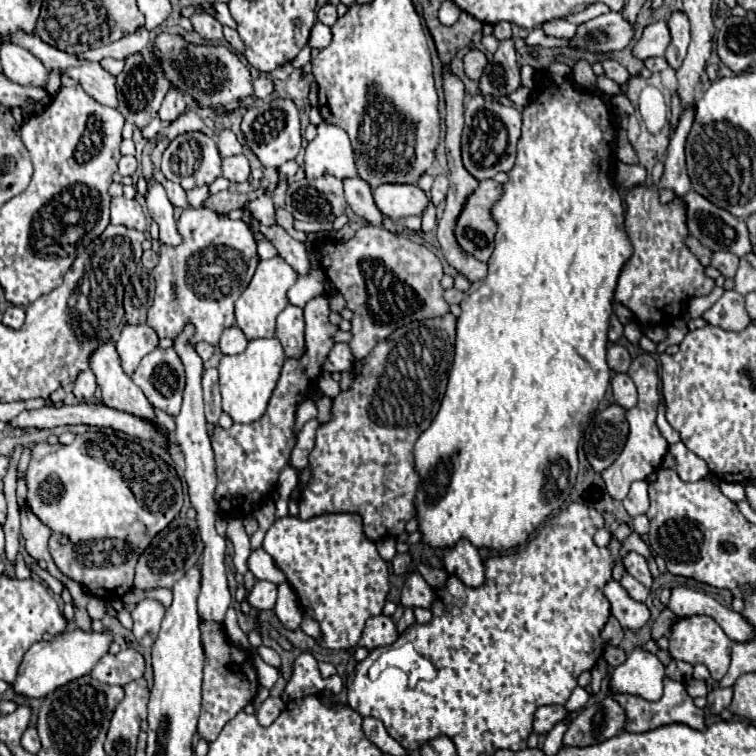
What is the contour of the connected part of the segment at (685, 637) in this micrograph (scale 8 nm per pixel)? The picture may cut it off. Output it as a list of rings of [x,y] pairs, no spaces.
[[[692,615],[692,617],[680,619],[678,623],[672,625],[672,633],[670,633],[668,641],[670,641],[668,651],[674,659],[690,663],[690,665],[698,665],[698,663],[706,665],[716,681],[720,681],[726,675],[728,665],[730,665],[730,645],[732,645],[732,641],[728,639],[728,635],[722,631],[722,627],[712,617]]]

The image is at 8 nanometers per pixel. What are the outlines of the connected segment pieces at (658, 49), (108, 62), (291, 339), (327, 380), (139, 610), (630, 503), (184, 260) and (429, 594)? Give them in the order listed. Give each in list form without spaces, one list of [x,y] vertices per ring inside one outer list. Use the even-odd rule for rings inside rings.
[[[658,21],[644,29],[640,41],[634,45],[634,55],[640,59],[664,57],[668,45],[670,45],[670,29],[664,21]]]
[[[112,57],[102,59],[100,65],[102,65],[108,73],[112,73],[112,75],[118,75],[118,73],[124,69],[124,61],[122,61],[122,59],[112,59]]]
[[[288,305],[278,315],[276,337],[280,339],[286,357],[300,357],[304,349],[304,315],[296,305]]]
[[[322,373],[322,375],[320,375],[318,387],[320,387],[320,391],[322,391],[326,397],[330,397],[330,399],[338,397],[338,393],[340,393],[340,385],[338,385],[328,373]]]
[[[142,599],[136,605],[136,609],[132,611],[132,619],[134,619],[132,633],[140,645],[152,647],[152,643],[158,637],[158,629],[164,613],[166,613],[166,607],[154,599]]]
[[[634,481],[634,485],[630,487],[628,497],[624,499],[624,507],[630,517],[644,515],[648,511],[648,491],[646,489],[648,489],[646,481]]]
[[[206,207],[184,209],[178,217],[178,231],[184,237],[182,245],[176,249],[162,247],[160,261],[154,267],[156,295],[148,309],[146,323],[158,333],[158,337],[172,339],[180,333],[186,321],[192,321],[196,327],[192,337],[194,345],[200,341],[218,345],[222,331],[234,325],[234,301],[242,295],[256,271],[256,241],[246,223],[218,217]],[[172,283],[178,285],[176,297]]]
[[[418,571],[408,573],[402,587],[402,605],[412,609],[414,607],[428,609],[432,599],[434,599],[434,589],[424,581],[424,577]]]

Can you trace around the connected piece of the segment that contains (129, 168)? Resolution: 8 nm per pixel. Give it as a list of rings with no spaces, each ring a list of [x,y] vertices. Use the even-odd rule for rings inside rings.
[[[132,155],[122,157],[120,163],[118,163],[118,173],[120,173],[120,175],[134,175],[136,169],[138,169],[138,161],[136,161],[136,157],[132,157]]]

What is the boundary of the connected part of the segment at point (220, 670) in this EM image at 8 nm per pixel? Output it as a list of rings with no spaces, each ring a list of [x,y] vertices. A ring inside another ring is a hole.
[[[202,623],[202,645],[206,653],[206,665],[204,665],[204,685],[202,685],[202,713],[198,719],[198,735],[212,743],[222,727],[244,709],[246,703],[252,701],[258,689],[258,677],[250,663],[250,657],[246,651],[230,645],[226,637],[222,635],[220,627],[216,623]]]

